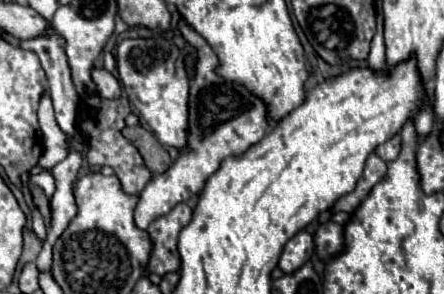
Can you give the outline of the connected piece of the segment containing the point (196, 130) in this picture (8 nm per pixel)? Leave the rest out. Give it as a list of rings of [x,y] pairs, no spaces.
[[[180,21],[180,31],[182,31],[184,39],[198,49],[196,77],[190,87],[188,147],[182,149],[182,155],[170,165],[170,169],[166,173],[156,175],[140,193],[140,201],[134,211],[134,221],[136,221],[136,227],[142,231],[146,231],[154,219],[166,215],[174,205],[200,193],[206,179],[214,171],[220,169],[222,159],[244,153],[248,147],[258,143],[270,129],[268,105],[260,97],[250,93],[244,85],[226,81],[224,77],[218,75],[220,61],[218,61],[216,53],[196,31],[192,31],[192,27],[188,27],[184,21]]]

